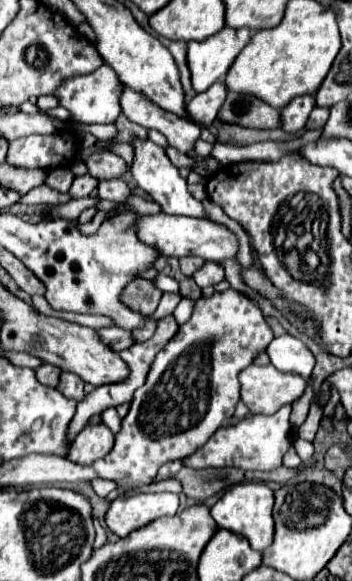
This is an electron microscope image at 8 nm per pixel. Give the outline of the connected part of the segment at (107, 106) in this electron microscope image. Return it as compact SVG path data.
M103 64L97 70L73 76L61 82L61 86L53 92L53 96L59 100L59 106L69 110L69 120L75 124L111 124L117 120L121 106L117 106L117 94L121 94L121 82L113 70Z

